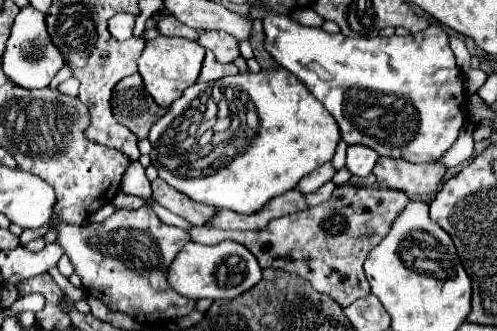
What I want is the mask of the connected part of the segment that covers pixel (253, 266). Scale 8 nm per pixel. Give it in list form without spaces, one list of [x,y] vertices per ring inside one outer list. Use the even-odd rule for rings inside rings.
[[[222,241],[218,245],[200,245],[200,243],[186,243],[184,249],[178,253],[176,261],[170,265],[168,281],[170,285],[184,297],[192,299],[232,299],[240,293],[252,289],[262,279],[262,269],[256,257],[240,243]]]

